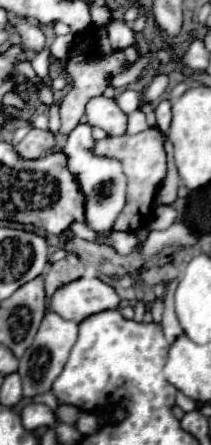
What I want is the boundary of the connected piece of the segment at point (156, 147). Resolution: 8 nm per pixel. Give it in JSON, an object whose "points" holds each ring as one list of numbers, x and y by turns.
{"points":[[154,125,148,127,136,135,120,135,120,137,106,137,102,141,94,143,94,155,106,155,110,159,118,159,122,163,122,171,128,179,126,187,126,207,122,209,122,215,118,215,114,223,114,231,136,231,144,215,152,217,152,203,156,197,156,191,160,189,164,177,166,177,166,149,164,149,164,133]]}

